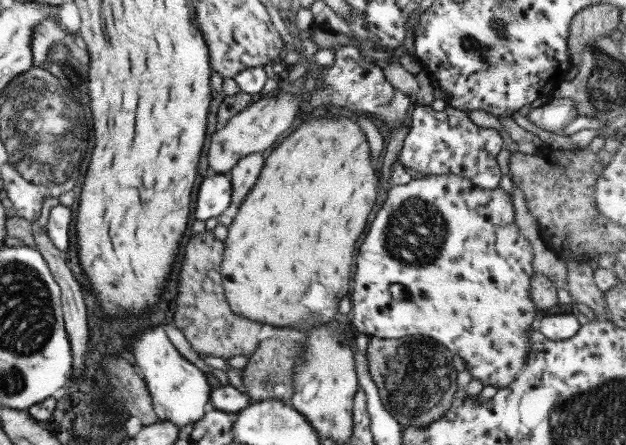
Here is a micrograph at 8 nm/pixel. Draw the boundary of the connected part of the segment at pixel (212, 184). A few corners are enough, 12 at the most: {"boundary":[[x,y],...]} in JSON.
{"boundary":[[227,174],[202,179],[195,197],[197,221],[217,218],[231,202]]}

